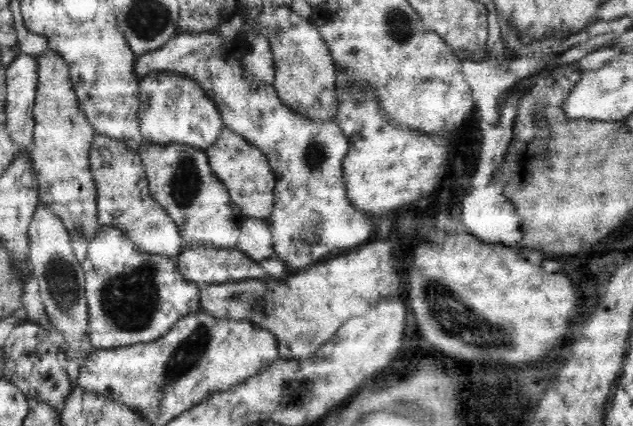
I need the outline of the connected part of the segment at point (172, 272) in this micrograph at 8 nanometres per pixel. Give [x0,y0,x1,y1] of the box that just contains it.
[82,225,201,349]

